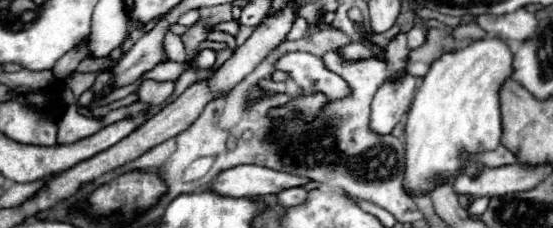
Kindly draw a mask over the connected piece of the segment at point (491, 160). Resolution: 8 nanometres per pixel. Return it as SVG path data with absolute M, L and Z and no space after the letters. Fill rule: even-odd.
M499 146L497 150L493 152L485 152L485 154L473 154L473 158L483 164L483 166L489 166L489 168L497 168L497 166L507 166L507 164L515 164L517 162L517 156L507 150L505 146Z

